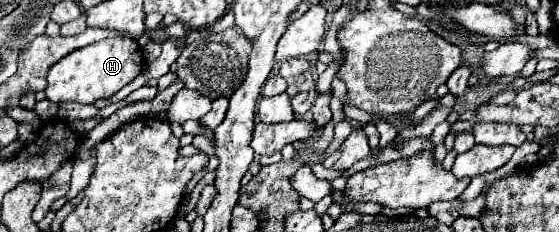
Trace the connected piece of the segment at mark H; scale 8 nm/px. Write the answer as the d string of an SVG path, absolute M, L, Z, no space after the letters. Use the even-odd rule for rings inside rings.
M108 39L96 45L88 45L78 49L76 53L60 59L48 71L48 87L46 99L52 103L74 101L82 105L92 105L98 99L108 99L134 81L144 67L144 57L140 45L134 39Z

